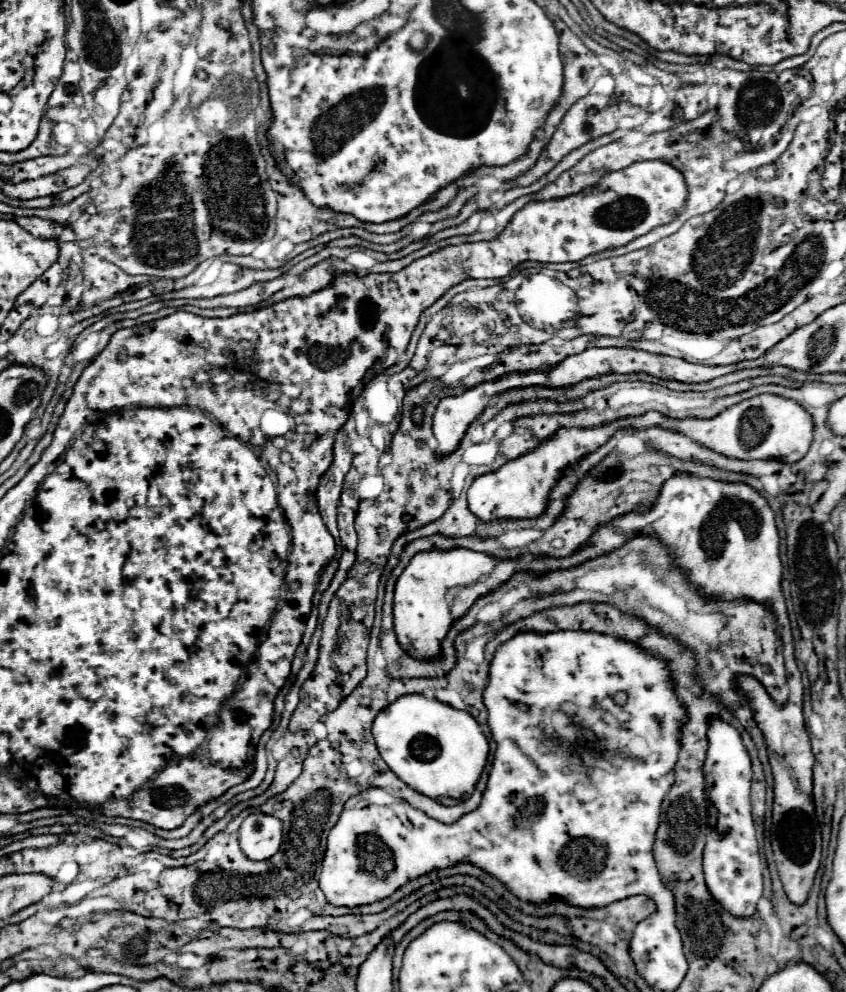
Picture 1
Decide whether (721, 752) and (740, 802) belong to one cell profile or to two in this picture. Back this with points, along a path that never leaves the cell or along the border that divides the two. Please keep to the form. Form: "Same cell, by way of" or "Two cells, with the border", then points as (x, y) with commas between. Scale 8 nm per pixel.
Same cell, by way of (732, 777)

